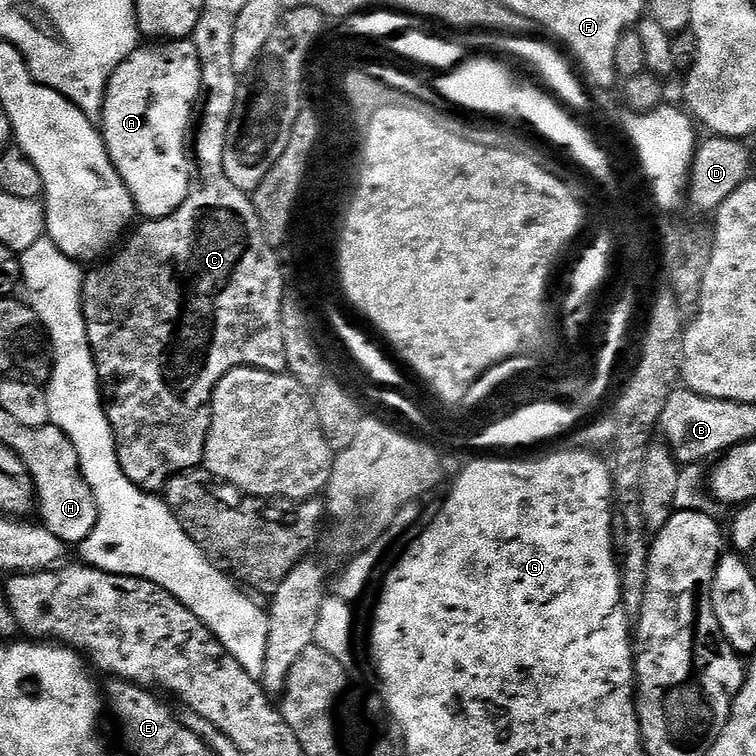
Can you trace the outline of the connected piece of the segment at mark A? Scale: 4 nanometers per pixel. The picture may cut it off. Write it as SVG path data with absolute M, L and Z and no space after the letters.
M188 40L160 42L157 45L157 48L145 47L137 51L120 68L119 79L109 85L108 99L104 101L102 113L102 133L113 164L133 196L137 213L149 221L164 222L181 211L194 192L194 160L190 155L190 137L194 132L194 117L204 92L204 62L200 59L195 43Z

